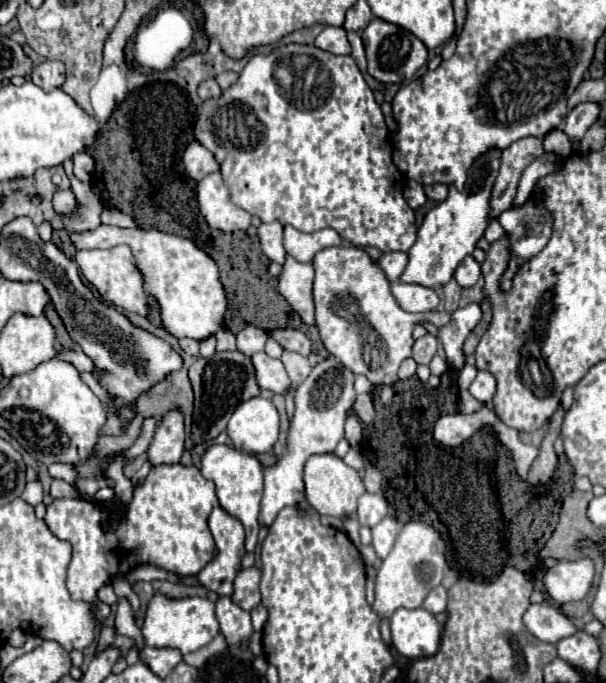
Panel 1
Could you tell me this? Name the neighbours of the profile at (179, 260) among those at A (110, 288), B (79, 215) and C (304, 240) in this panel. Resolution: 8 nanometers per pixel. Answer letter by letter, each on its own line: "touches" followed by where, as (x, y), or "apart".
A: touches (133, 258)
B: touches (86, 230)
C: apart

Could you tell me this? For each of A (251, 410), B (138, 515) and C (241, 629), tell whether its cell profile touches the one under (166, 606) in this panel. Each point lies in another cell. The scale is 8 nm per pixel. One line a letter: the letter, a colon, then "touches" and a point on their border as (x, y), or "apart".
A: apart
B: apart
C: touches (216, 618)

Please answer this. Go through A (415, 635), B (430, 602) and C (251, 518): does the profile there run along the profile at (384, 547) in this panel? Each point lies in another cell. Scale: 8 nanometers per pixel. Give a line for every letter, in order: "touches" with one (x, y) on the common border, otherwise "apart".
A: apart
B: apart
C: apart

